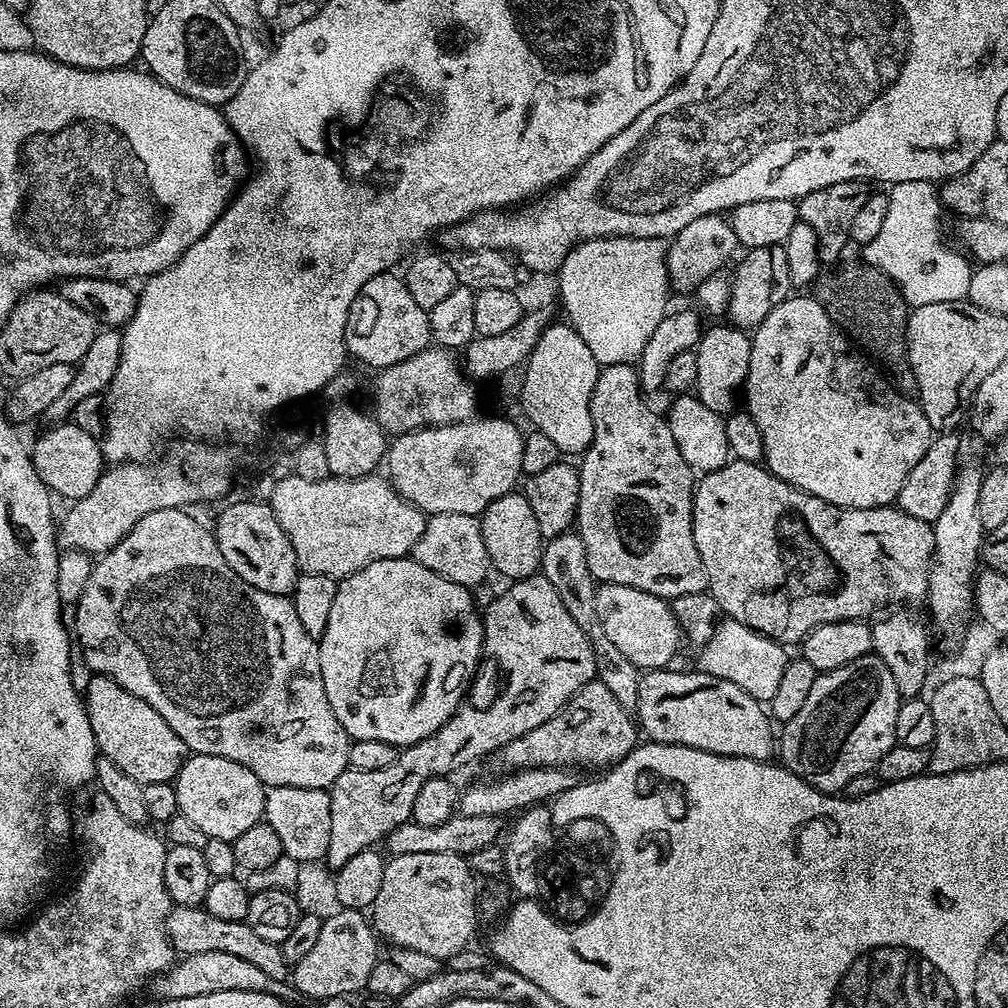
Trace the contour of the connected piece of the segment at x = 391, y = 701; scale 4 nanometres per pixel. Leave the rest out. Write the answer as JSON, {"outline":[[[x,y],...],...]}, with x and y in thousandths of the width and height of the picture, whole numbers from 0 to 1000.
{"outline":[[[396,552],[386,556],[367,558],[359,565],[340,572],[333,580],[331,601],[327,604],[327,613],[323,617],[323,625],[315,632],[317,640],[317,664],[319,677],[323,681],[323,692],[327,696],[327,704],[331,704],[331,712],[339,716],[339,724],[349,734],[370,734],[371,736],[387,736],[394,740],[404,740],[419,736],[419,732],[427,732],[438,721],[456,701],[468,677],[473,663],[476,662],[480,645],[480,617],[477,608],[468,595],[465,584],[454,577],[446,577],[446,573],[438,573],[438,569],[431,569],[431,565],[423,565],[415,557]]]}

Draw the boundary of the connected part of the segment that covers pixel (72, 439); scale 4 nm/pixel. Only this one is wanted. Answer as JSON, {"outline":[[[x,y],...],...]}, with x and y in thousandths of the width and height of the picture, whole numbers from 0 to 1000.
{"outline":[[[56,419],[48,424],[52,425],[46,426],[37,435],[36,441],[33,439],[30,444],[38,474],[42,474],[49,488],[57,493],[64,492],[67,498],[85,494],[85,490],[89,490],[89,486],[93,486],[99,477],[105,460],[96,434],[85,431],[85,427],[77,427],[77,423],[70,419]]]}

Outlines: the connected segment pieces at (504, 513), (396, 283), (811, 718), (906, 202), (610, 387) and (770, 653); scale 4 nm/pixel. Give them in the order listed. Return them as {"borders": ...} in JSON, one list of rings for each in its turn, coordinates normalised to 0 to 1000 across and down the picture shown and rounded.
{"borders":[[[[507,488],[491,495],[476,512],[476,525],[489,564],[507,576],[520,575],[537,564],[540,533],[531,517],[530,506],[519,489]]],[[[383,269],[367,276],[367,280],[363,280],[359,288],[355,288],[355,296],[351,296],[343,315],[341,344],[344,352],[366,361],[369,367],[403,359],[403,355],[426,344],[429,336],[425,307],[411,300],[407,288],[396,273],[389,273],[393,272]]],[[[871,650],[849,651],[847,657],[839,657],[822,667],[814,667],[811,670],[796,704],[792,704],[788,712],[777,715],[778,727],[775,725],[772,730],[772,750],[775,750],[773,753],[777,761],[792,768],[796,776],[808,780],[813,786],[836,787],[838,785],[836,782],[844,774],[849,774],[860,766],[868,767],[872,754],[890,739],[887,716],[891,716],[894,697],[895,691],[887,672],[883,670],[879,657],[875,657]]],[[[923,179],[895,181],[884,184],[880,195],[875,228],[865,240],[856,243],[856,261],[874,266],[889,281],[897,299],[903,304],[939,298],[955,299],[962,288],[966,266],[959,253],[953,252],[947,245],[944,247],[937,243],[937,234],[933,231],[935,203],[930,184]]],[[[601,361],[596,364],[593,379],[589,383],[587,392],[587,418],[589,419],[589,435],[587,440],[577,450],[579,456],[573,460],[575,470],[575,485],[573,486],[573,506],[571,507],[570,527],[574,529],[581,544],[581,558],[584,559],[585,569],[595,579],[616,579],[629,581],[641,589],[656,591],[658,595],[666,597],[670,591],[677,589],[692,589],[702,582],[702,570],[696,562],[696,554],[692,550],[692,542],[688,538],[687,525],[687,499],[690,489],[691,469],[677,454],[673,442],[669,442],[669,431],[665,431],[665,423],[658,412],[655,413],[642,401],[640,390],[635,383],[635,370],[627,361]]],[[[715,614],[706,632],[693,644],[693,666],[716,673],[720,677],[728,677],[740,688],[755,696],[764,696],[774,680],[776,665],[780,665],[784,651],[780,649],[779,640],[771,635],[750,627],[731,615]]]]}

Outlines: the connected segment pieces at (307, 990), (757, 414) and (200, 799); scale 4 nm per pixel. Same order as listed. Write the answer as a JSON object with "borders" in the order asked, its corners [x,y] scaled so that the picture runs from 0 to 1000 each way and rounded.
{"borders":[[[[337,901],[330,909],[320,910],[321,918],[312,934],[312,939],[289,961],[288,975],[299,989],[324,994],[335,990],[349,990],[352,984],[360,985],[367,974],[367,962],[375,951],[375,930],[366,910],[352,901]]],[[[783,293],[782,297],[777,298],[772,304],[768,304],[764,308],[764,312],[760,312],[760,315],[745,330],[744,367],[742,368],[742,374],[738,377],[736,397],[737,400],[738,397],[742,400],[739,401],[740,408],[744,411],[744,415],[748,415],[748,420],[752,422],[752,427],[756,427],[756,438],[758,439],[757,459],[762,467],[768,469],[772,474],[784,478],[790,484],[795,484],[797,488],[803,488],[819,498],[823,498],[827,502],[835,502],[836,504],[875,504],[884,501],[888,497],[889,491],[895,486],[895,478],[899,478],[903,466],[907,466],[907,462],[911,462],[911,458],[915,458],[919,446],[925,441],[927,426],[923,419],[920,418],[919,411],[916,410],[912,400],[905,395],[900,397],[897,394],[900,392],[888,384],[885,384],[886,386],[881,385],[880,379],[877,378],[878,370],[872,364],[862,360],[846,344],[841,334],[830,325],[827,318],[819,312],[819,308],[814,304],[813,299],[805,293],[802,294]]],[[[188,749],[173,777],[178,809],[188,812],[209,832],[231,834],[248,819],[259,816],[264,779],[247,762],[228,756],[228,752]]]]}

